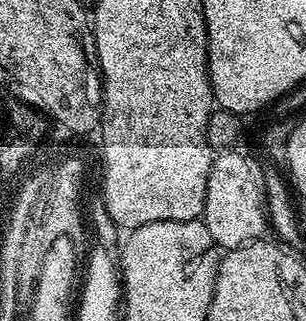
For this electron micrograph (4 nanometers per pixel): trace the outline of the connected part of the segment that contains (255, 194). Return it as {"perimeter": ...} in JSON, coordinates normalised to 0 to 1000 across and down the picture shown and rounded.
{"perimeter":[[[778,467],[703,480],[660,654],[660,692],[673,698],[680,726],[693,726],[693,751],[725,776],[791,769],[801,757],[853,748],[866,735],[856,729],[876,720],[859,511]]]}

